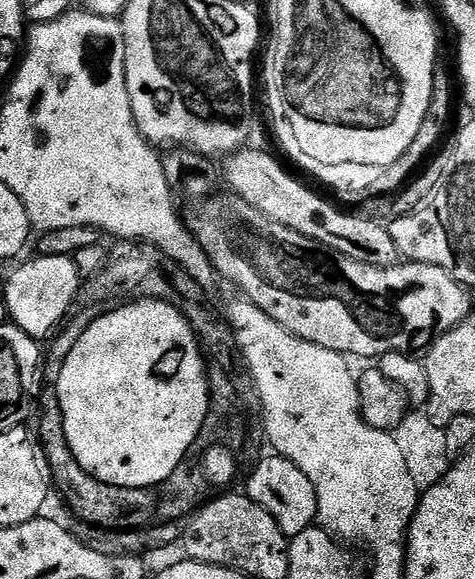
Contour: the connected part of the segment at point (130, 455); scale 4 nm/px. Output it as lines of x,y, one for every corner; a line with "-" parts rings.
137,299
132,303
121,303
108,311
102,312
87,327
79,338
79,343
71,350
71,355
63,363
57,383
59,407
62,408
63,427
66,428
67,443
79,465
83,467
94,481
102,481
108,485
118,485
121,489
149,489
153,485
162,485
179,467
183,455
195,443
201,434
201,426
209,413
209,374
206,358
203,356
203,345
188,318
180,309
175,308
169,301
152,299

